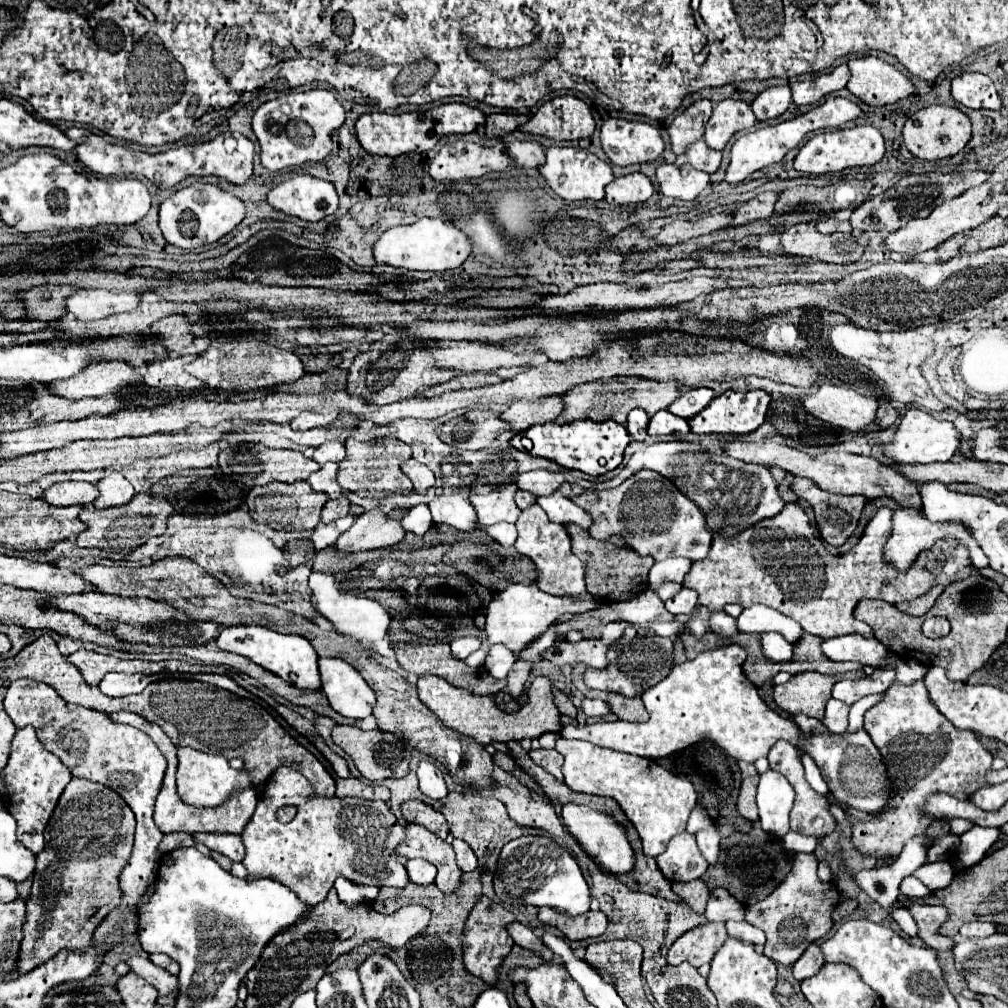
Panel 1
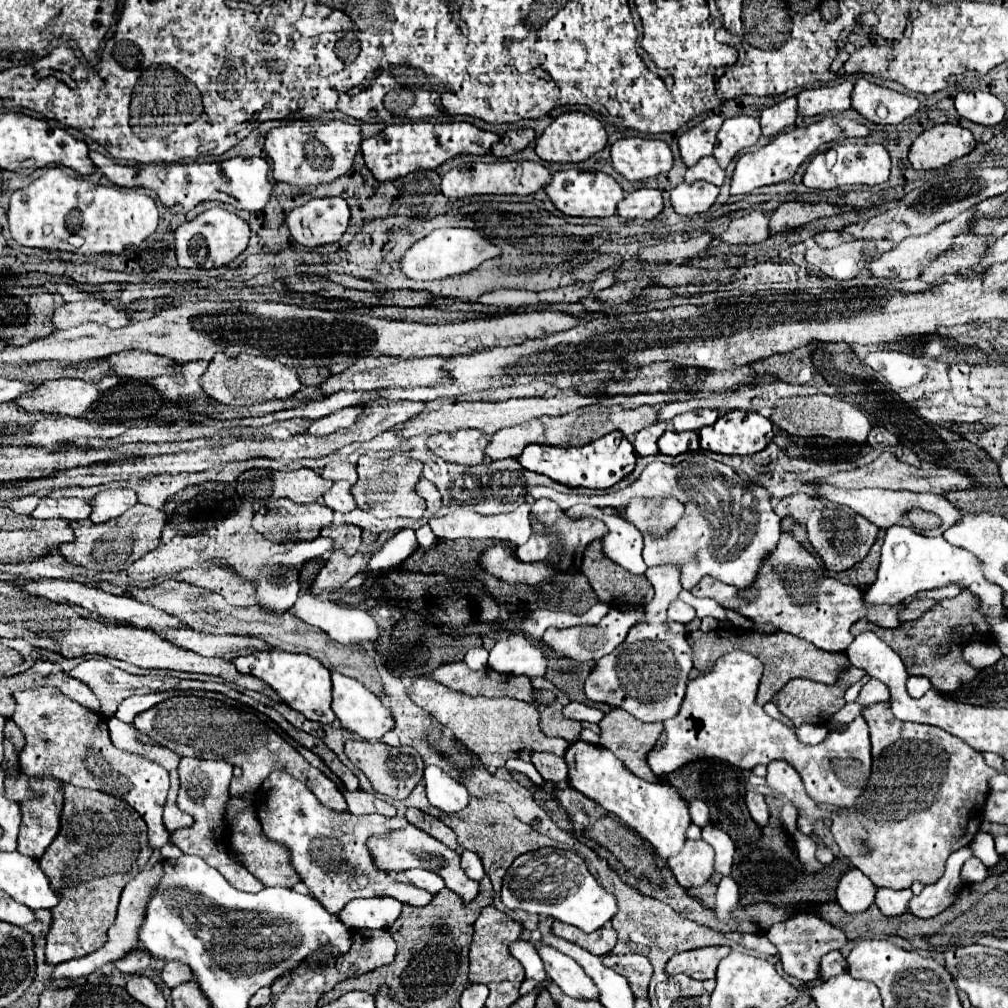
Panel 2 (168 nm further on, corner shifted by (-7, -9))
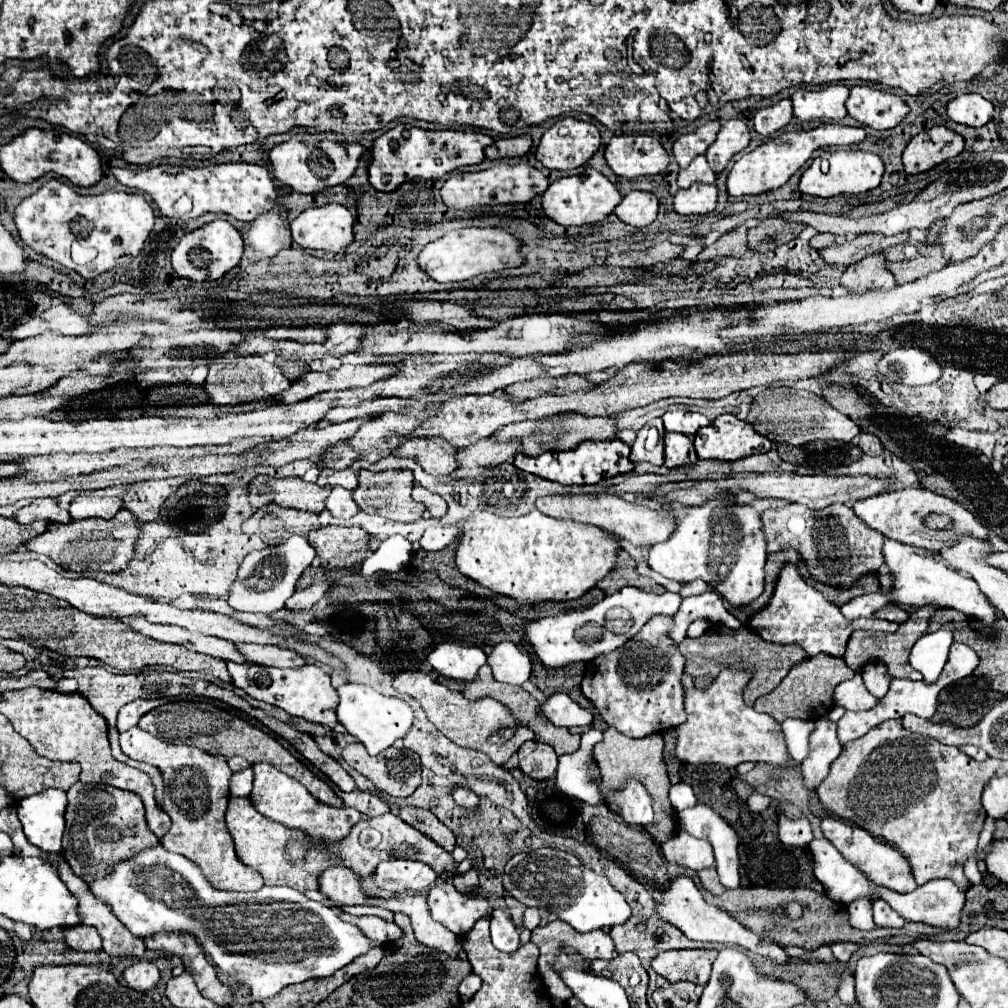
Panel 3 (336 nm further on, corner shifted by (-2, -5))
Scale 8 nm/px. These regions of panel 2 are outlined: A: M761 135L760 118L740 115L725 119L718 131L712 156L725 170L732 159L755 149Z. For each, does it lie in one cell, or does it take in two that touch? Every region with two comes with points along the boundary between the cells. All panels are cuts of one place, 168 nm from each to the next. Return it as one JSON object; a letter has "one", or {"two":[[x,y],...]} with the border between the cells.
{"A":"one"}

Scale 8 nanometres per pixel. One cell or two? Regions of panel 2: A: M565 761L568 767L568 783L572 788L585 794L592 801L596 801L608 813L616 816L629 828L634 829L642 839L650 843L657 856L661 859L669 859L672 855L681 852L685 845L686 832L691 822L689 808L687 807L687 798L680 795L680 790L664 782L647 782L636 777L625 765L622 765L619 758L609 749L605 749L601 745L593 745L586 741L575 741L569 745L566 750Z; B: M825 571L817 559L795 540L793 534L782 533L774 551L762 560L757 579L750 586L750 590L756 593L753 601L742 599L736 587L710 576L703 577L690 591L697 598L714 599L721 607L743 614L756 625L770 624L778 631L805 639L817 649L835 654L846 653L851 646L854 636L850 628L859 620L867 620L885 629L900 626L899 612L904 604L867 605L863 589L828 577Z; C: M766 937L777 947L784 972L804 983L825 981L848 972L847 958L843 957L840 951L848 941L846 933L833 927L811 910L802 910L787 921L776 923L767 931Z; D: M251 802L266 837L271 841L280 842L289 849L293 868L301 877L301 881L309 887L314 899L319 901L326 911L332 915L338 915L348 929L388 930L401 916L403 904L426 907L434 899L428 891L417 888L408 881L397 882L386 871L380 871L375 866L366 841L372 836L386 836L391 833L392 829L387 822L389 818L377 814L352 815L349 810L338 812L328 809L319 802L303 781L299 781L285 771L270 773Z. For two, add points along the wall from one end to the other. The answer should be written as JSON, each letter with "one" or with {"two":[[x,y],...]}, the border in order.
{"A":"one","B":"one","C":{"two":[[839,950],[830,950],[820,960],[819,968],[822,979]]},"D":{"two":[[402,904],[396,898],[389,896],[357,897],[353,898],[338,914]]}}

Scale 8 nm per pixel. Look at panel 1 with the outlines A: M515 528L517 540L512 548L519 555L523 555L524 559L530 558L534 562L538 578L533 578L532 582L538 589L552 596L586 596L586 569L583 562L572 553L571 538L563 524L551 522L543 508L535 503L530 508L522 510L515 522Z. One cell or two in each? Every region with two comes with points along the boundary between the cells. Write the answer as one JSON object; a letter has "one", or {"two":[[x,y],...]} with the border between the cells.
{"A":"one"}

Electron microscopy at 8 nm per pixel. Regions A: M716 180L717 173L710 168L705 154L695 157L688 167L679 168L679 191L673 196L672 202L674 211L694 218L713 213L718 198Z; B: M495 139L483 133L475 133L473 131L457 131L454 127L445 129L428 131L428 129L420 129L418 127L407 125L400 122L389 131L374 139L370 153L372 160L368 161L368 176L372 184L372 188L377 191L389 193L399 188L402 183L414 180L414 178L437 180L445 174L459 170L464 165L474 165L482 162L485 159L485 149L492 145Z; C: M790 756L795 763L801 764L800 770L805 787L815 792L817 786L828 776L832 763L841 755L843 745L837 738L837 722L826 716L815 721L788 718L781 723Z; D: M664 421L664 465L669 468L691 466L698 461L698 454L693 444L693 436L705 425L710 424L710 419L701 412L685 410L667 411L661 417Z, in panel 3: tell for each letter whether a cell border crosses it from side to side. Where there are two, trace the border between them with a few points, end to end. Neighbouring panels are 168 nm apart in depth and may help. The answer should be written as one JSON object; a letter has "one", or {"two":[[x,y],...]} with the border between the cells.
{"A":{"two":[[714,184],[697,181],[692,182],[686,188],[679,189]]},"B":"one","C":{"two":[[814,721],[814,727],[808,740],[809,752],[801,763]]},"D":{"two":[[665,432],[684,432],[692,436]]}}

